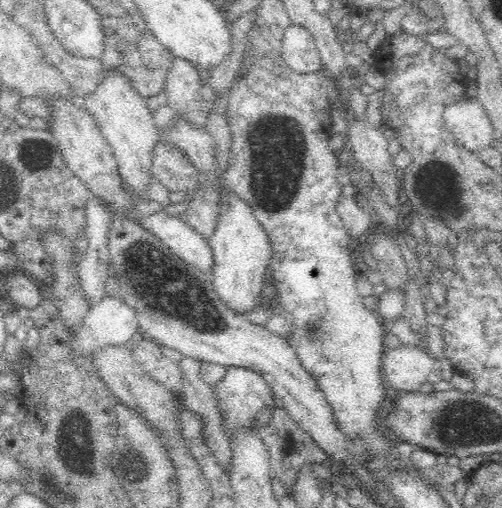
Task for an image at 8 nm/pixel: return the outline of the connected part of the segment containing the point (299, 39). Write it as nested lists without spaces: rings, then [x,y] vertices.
[[[293,23],[282,39],[282,57],[287,66],[298,74],[323,72],[323,64],[313,34],[307,28]]]

